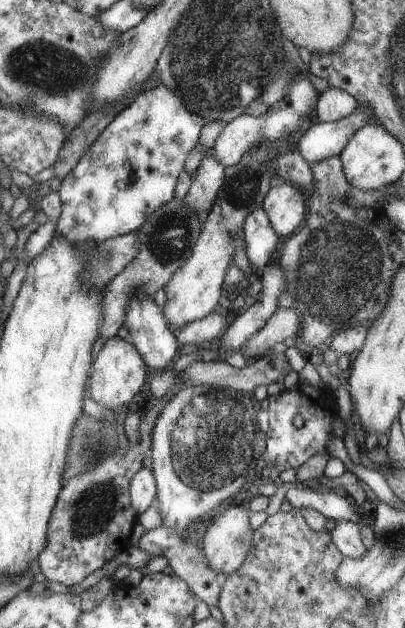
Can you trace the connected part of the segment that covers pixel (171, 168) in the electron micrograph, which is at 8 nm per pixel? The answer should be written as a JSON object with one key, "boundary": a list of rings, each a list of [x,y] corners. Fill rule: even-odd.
{"boundary":[[[163,84],[141,91],[99,133],[76,165],[64,176],[59,187],[61,213],[56,219],[54,236],[72,244],[93,239],[97,244],[107,238],[135,232],[155,210],[174,199],[178,175],[183,171],[183,159],[195,147],[205,118],[188,110],[186,105]]]}

